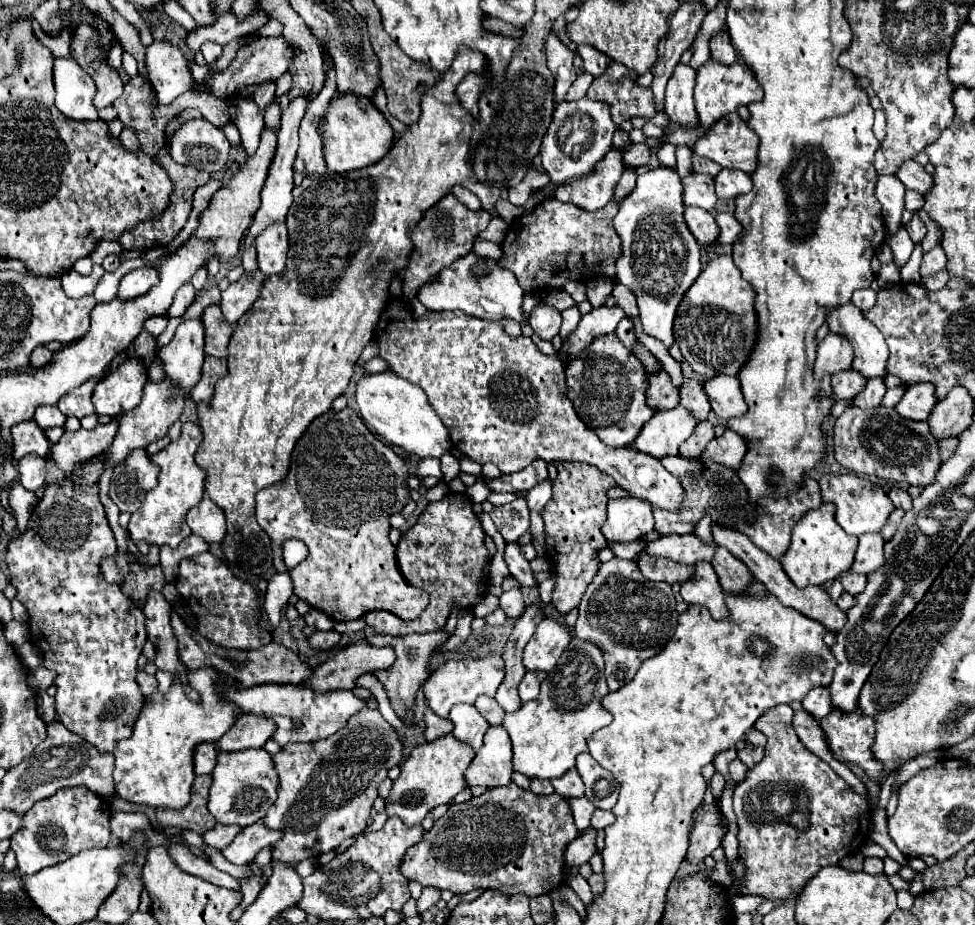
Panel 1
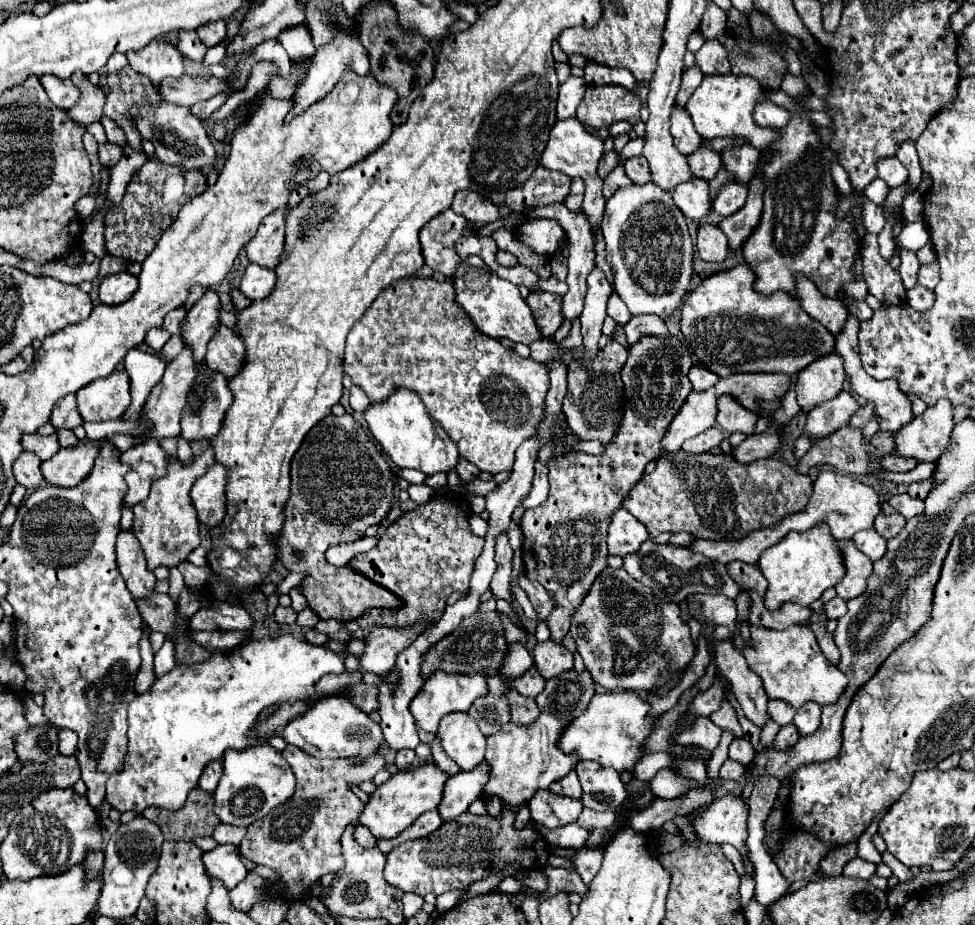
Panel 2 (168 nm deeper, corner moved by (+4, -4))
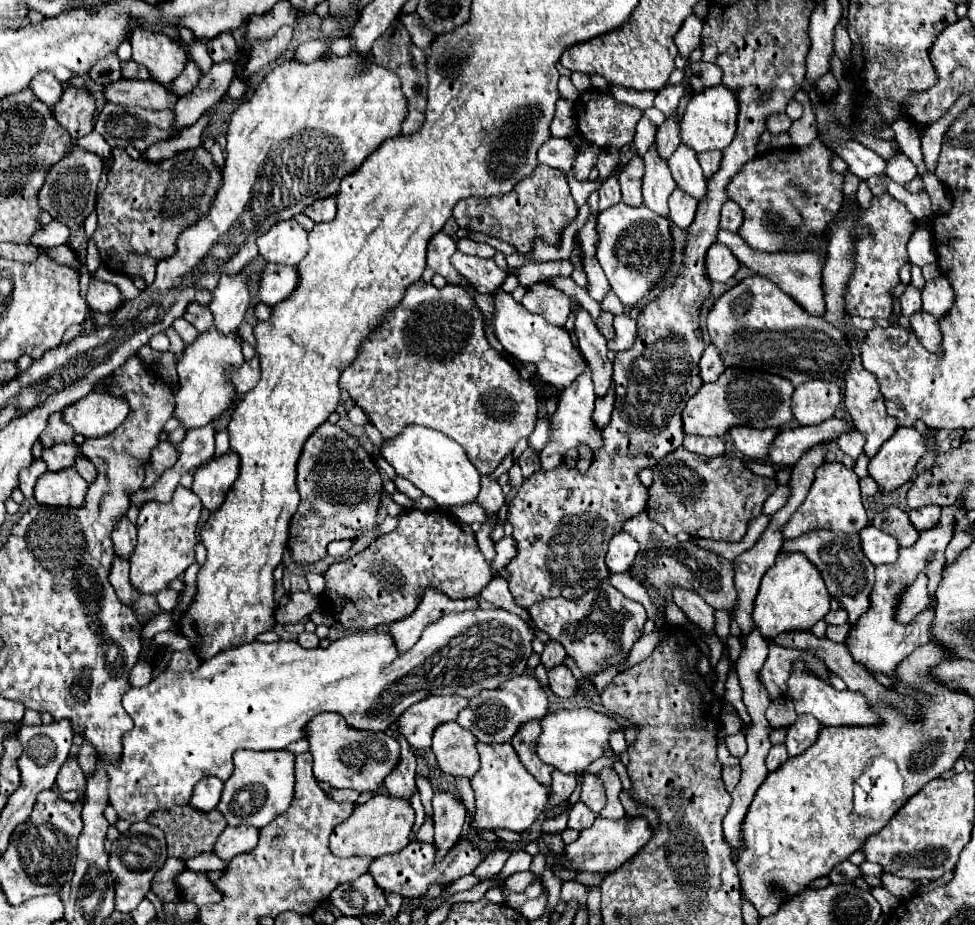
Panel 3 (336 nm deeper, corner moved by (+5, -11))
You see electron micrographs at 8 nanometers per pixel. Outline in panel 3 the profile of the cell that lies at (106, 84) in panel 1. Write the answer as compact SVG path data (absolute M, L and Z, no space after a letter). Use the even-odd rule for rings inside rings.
M68 84L64 88L62 100L52 108L52 112L58 124L70 132L74 142L94 130L96 100L88 94L86 88L76 88Z

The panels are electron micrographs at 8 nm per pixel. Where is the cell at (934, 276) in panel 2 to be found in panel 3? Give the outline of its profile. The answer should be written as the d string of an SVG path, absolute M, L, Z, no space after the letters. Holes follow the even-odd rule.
M944 276L928 280L922 288L922 308L932 316L944 316L954 304L954 292Z

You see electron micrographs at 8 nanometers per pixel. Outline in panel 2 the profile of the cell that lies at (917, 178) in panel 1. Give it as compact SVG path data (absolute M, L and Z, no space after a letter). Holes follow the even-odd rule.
M885 157L877 161L877 177L881 177L893 189L903 185L909 175L897 157Z

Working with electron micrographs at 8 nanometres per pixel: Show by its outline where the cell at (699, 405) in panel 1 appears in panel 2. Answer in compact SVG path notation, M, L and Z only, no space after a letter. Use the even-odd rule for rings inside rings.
M699 363L693 365L689 377L691 377L691 383L693 383L693 391L709 389L711 385L715 385L715 383L719 381L719 377L717 377L711 369L707 369L703 363L701 363L701 365L699 365Z

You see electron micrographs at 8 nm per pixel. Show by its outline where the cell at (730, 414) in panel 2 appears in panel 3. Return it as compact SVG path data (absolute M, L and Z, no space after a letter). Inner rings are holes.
M738 426L728 430L734 446L748 458L756 458L758 462L766 460L766 452L774 436L778 434L776 428L764 428L764 430L754 430L750 426Z

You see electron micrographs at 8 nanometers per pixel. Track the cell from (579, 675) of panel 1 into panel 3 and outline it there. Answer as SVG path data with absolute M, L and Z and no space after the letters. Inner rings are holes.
M478 742L478 754L480 770L470 780L476 794L476 814L472 826L480 830L496 828L506 828L514 832L528 830L534 824L534 820L544 812L550 790L538 780L534 780L534 776L524 768L510 742L506 744Z

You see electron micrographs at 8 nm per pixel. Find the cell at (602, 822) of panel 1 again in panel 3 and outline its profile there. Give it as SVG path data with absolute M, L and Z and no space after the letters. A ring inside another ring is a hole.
M578 802L572 810L570 810L570 818L568 818L568 828L574 830L586 830L590 828L590 824L594 824L596 814L590 812L582 802Z

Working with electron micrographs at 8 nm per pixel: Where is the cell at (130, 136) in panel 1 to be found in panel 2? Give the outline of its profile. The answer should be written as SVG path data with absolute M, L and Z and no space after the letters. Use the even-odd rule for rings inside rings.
M111 143L99 145L99 149L97 149L97 155L99 155L99 161L103 167L113 167L119 161L119 153L123 153L123 149L117 145L111 145Z

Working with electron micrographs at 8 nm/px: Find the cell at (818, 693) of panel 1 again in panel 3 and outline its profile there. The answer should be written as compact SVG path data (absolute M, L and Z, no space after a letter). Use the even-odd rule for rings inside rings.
M800 714L798 720L788 728L788 734L786 734L788 754L798 756L798 754L806 752L816 742L818 732L820 732L818 720L814 720L814 716Z

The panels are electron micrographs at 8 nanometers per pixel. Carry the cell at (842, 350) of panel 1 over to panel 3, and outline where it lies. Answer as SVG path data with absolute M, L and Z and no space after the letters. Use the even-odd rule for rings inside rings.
M810 380L794 390L792 412L802 426L820 424L834 416L836 406L842 402L840 386L826 384L824 380Z

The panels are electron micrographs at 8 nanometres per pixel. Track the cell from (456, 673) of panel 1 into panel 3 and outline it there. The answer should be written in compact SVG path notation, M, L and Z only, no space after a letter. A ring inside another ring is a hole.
M430 696L430 700L410 706L398 718L398 728L412 748L430 748L434 728L456 720L458 712L466 708L466 704L468 700L464 696Z

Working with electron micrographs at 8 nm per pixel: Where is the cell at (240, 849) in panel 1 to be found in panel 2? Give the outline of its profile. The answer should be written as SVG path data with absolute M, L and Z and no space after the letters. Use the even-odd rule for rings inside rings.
M217 845L213 851L203 853L203 865L207 875L211 879L219 879L229 891L237 887L247 875L247 869L233 845Z

